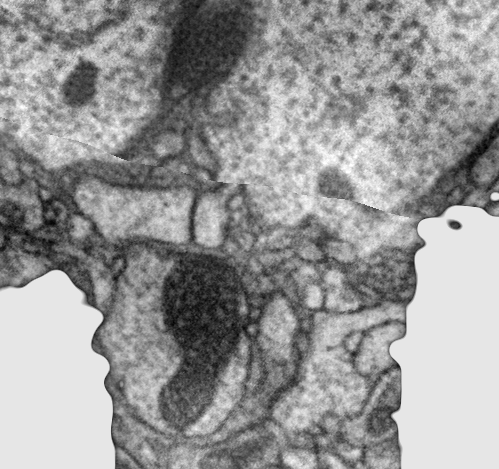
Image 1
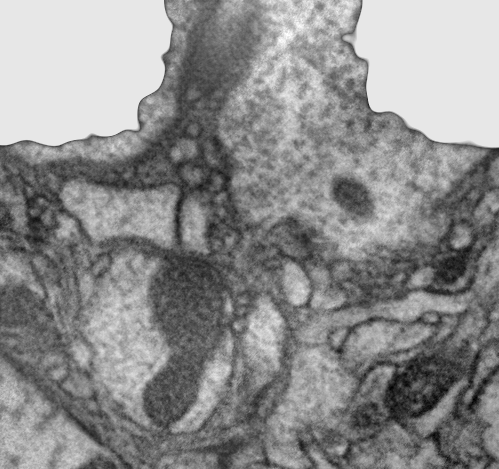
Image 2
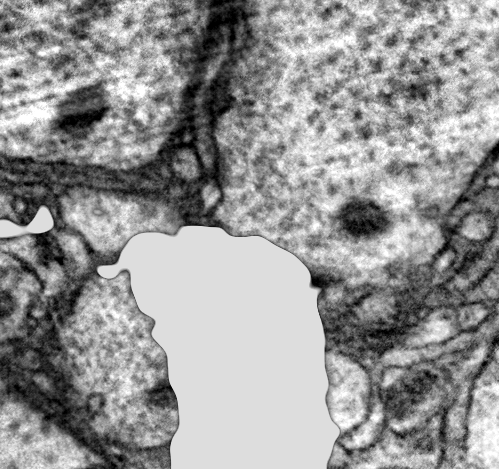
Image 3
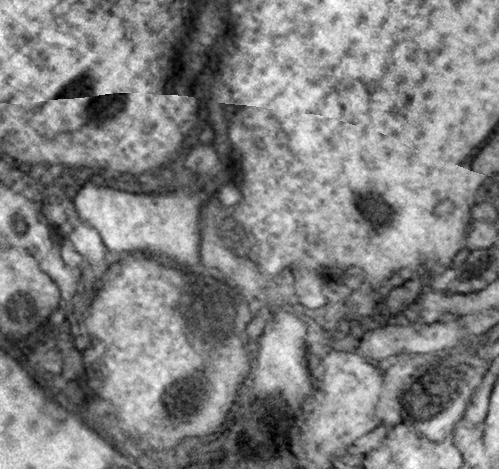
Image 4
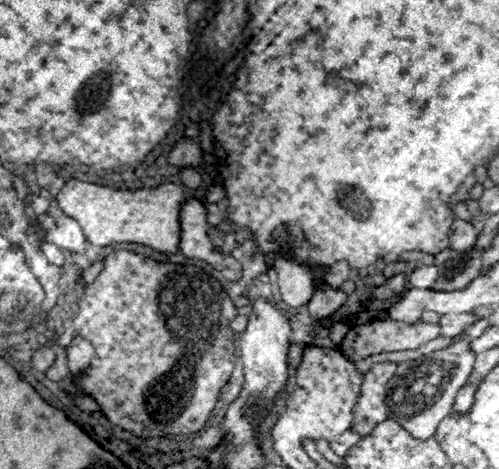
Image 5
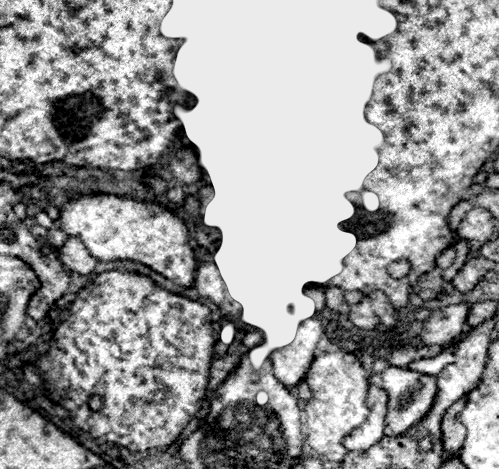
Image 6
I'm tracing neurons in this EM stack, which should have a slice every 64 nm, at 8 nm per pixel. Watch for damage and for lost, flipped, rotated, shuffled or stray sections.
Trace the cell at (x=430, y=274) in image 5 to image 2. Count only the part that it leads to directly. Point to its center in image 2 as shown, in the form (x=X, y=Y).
(x=422, y=277)

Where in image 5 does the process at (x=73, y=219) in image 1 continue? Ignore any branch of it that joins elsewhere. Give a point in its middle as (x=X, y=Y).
(x=67, y=233)

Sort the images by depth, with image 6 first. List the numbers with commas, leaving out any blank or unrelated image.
6, 3, 4, 5, 2, 1

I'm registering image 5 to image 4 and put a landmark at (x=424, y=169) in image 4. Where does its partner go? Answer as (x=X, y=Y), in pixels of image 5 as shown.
(x=407, y=167)

